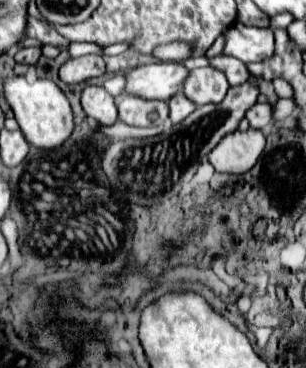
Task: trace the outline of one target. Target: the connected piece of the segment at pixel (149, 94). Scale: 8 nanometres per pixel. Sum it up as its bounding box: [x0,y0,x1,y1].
[124,63,188,101]

